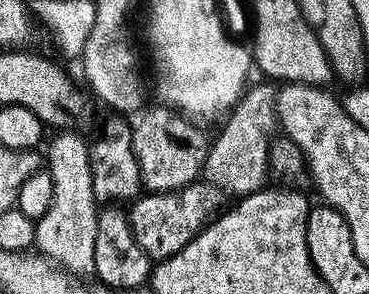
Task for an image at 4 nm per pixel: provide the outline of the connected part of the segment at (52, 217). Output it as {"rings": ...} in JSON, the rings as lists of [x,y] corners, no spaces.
{"rings":[[[66,129],[44,151],[44,163],[52,177],[52,205],[48,213],[34,224],[34,242],[37,254],[45,255],[52,263],[69,271],[75,277],[94,274],[96,250],[96,221],[100,204],[92,193],[92,169],[90,168],[90,143]]]}

